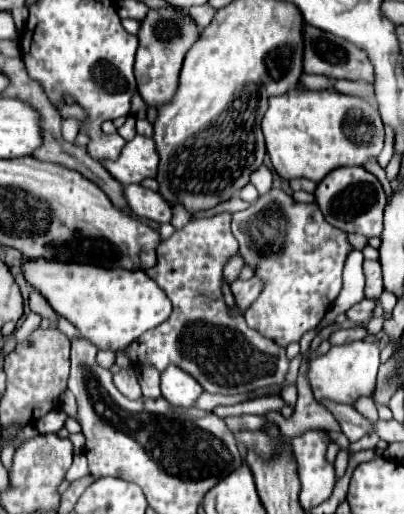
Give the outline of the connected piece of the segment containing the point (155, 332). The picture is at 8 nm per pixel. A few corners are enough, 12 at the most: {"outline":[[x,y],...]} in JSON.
{"outline":[[229,213],[189,221],[145,273],[171,317],[123,349],[207,393],[287,387],[285,347],[223,299]]}

